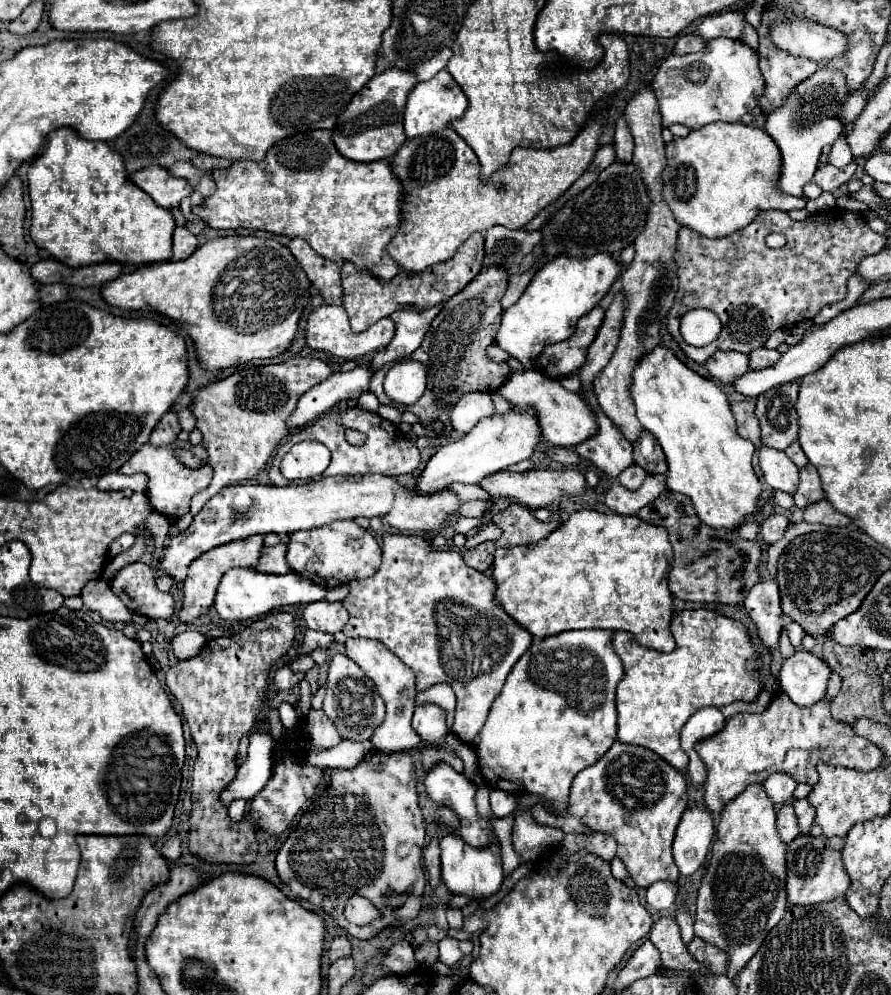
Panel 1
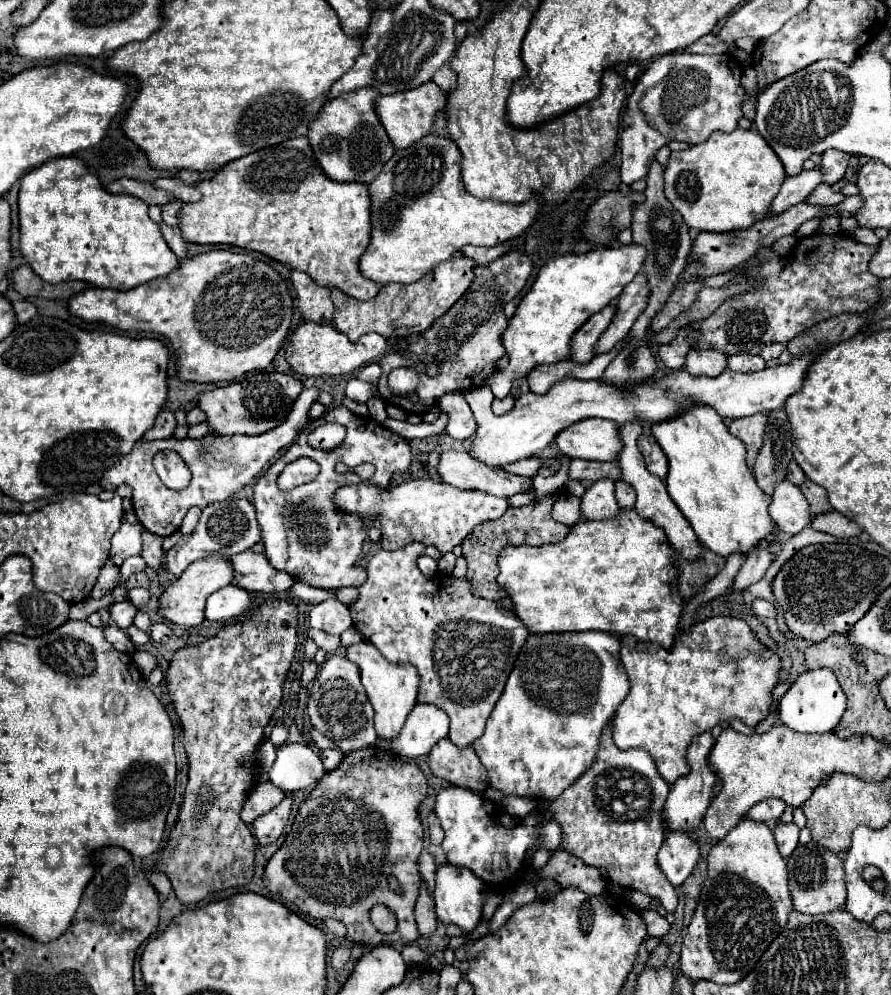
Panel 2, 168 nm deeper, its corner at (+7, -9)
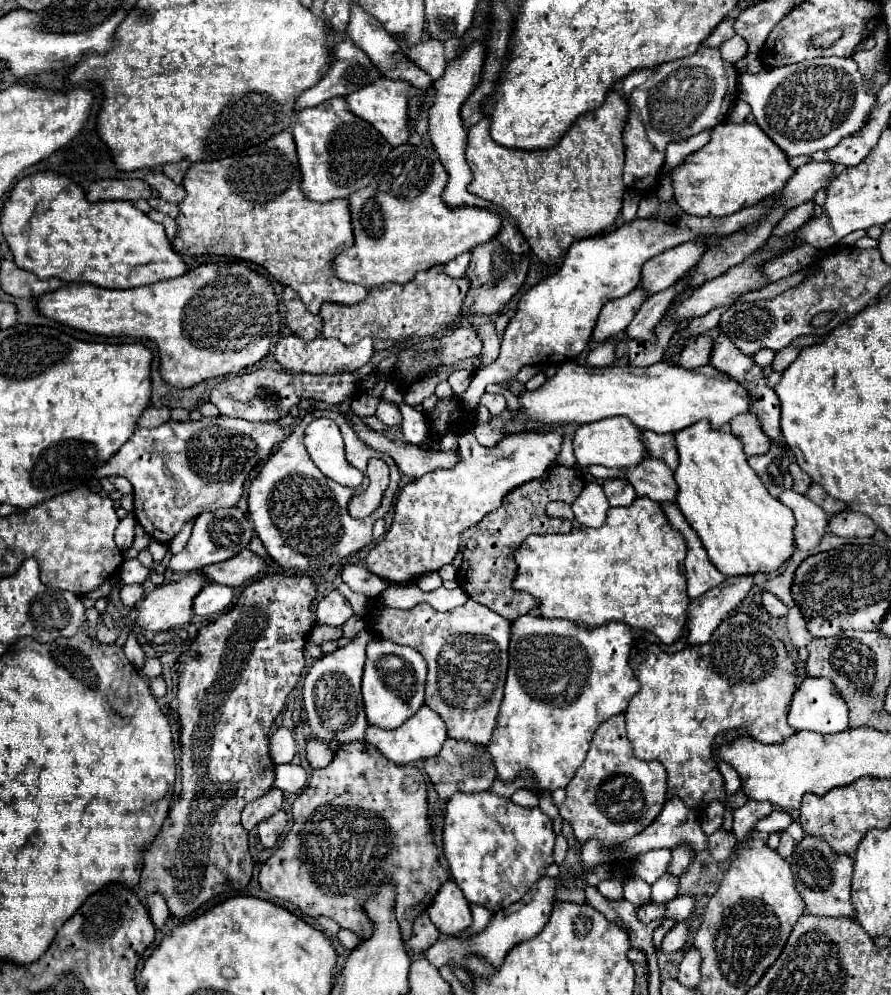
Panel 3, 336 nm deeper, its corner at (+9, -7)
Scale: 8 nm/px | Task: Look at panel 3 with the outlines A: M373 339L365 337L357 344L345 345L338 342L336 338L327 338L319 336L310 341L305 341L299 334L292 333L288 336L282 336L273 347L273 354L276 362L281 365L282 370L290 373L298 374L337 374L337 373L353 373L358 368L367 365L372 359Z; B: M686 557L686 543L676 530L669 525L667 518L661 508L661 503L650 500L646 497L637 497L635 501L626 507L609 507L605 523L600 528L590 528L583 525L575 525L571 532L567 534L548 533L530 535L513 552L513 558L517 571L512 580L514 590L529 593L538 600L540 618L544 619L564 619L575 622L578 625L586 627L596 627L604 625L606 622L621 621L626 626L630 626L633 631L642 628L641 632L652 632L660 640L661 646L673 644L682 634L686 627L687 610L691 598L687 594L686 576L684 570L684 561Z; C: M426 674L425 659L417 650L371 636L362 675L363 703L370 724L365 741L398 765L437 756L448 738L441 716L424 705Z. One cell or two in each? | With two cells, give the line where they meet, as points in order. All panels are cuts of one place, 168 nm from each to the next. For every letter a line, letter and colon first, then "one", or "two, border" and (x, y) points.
A: one
B: one
C: two, border (424, 705), (393, 729), (370, 725)

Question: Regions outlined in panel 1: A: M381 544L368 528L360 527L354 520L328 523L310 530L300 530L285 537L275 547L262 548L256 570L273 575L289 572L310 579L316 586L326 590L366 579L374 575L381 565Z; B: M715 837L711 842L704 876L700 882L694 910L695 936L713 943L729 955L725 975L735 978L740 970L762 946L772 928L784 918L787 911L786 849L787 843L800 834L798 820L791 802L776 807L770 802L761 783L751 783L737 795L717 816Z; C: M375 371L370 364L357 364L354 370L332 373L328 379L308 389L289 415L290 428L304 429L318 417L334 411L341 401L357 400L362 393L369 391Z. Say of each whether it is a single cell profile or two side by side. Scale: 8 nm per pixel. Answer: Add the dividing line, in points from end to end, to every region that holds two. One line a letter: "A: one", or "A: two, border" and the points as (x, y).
A: two, border (285, 540), (285, 561), (292, 571)
B: two, border (776, 807), (776, 832), (779, 838), (786, 844)
C: one

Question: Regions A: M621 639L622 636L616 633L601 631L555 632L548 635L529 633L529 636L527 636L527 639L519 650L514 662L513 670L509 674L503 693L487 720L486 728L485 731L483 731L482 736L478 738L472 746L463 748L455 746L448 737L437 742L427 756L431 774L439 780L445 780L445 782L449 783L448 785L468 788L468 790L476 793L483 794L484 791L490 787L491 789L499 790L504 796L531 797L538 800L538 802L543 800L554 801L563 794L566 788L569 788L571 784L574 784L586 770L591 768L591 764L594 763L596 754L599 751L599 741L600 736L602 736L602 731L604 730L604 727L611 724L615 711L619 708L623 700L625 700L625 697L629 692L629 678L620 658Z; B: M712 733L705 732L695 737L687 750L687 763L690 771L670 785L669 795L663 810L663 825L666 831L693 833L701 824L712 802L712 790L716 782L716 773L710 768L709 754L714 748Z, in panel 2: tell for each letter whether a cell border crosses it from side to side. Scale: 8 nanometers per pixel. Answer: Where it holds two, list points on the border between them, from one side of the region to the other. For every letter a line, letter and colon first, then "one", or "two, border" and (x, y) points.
A: two, border (472, 746), (478, 760), (486, 769), (488, 786)
B: one

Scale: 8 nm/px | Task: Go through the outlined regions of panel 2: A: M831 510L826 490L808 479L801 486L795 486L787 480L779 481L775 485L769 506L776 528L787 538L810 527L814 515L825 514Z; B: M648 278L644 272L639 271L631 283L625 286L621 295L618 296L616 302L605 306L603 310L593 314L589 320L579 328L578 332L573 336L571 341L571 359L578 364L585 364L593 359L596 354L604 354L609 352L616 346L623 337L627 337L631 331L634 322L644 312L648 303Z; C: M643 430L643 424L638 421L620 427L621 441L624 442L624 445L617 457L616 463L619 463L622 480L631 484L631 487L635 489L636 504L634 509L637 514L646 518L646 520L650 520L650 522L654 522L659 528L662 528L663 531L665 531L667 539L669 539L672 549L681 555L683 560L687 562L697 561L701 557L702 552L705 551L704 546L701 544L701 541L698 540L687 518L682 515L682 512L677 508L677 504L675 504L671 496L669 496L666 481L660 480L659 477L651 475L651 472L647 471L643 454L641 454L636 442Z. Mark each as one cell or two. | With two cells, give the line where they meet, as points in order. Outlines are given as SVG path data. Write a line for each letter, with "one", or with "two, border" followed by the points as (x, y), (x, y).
A: two, border (800, 486), (800, 491), (807, 500), (813, 515)
B: two, border (615, 302), (616, 312), (594, 345), (595, 355)
C: one

